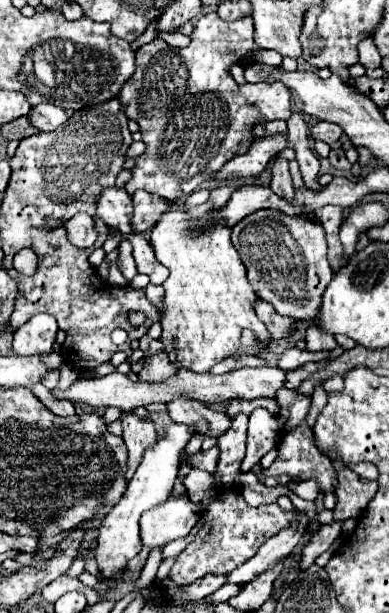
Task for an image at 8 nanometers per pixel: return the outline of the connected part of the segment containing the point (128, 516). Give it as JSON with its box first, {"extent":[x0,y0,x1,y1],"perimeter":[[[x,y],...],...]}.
{"extent":[95,423,193,581],"perimeter":[[[173,423],[167,429],[167,435],[163,439],[159,439],[153,445],[153,449],[149,449],[143,455],[143,461],[137,467],[133,479],[129,481],[127,491],[123,493],[121,501],[115,507],[111,507],[111,511],[105,513],[101,527],[99,527],[97,547],[95,547],[95,559],[97,559],[99,571],[105,579],[123,581],[129,559],[133,559],[141,551],[141,545],[143,545],[141,537],[139,537],[139,517],[143,515],[143,511],[147,511],[149,507],[157,507],[159,503],[163,503],[163,499],[169,497],[175,477],[177,477],[177,469],[179,469],[179,453],[185,449],[185,445],[191,437],[193,437],[193,433],[189,431],[187,425]]]}

